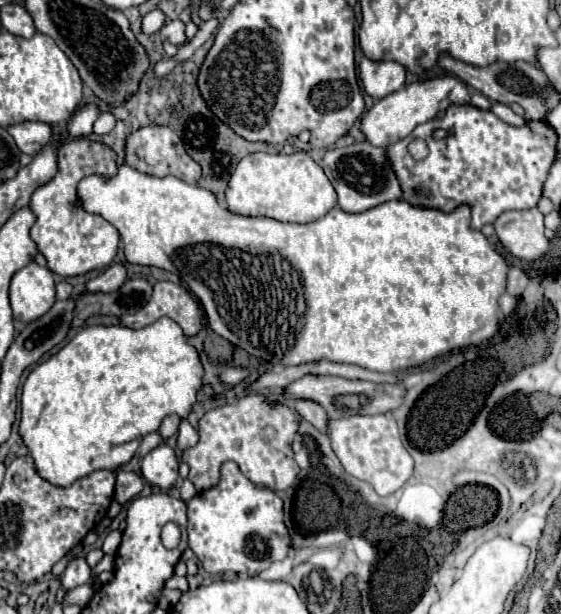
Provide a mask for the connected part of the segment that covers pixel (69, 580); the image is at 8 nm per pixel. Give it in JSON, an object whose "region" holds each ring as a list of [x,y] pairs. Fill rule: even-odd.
{"region":[[[73,559],[73,561],[69,561],[67,569],[61,575],[61,587],[65,591],[71,591],[79,585],[89,583],[89,579],[91,579],[91,569],[89,569],[87,561],[85,559]]]}

